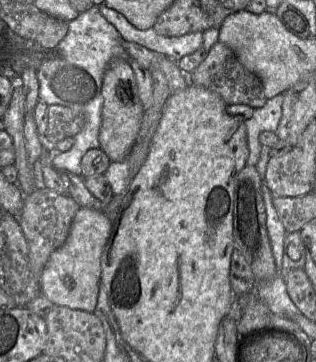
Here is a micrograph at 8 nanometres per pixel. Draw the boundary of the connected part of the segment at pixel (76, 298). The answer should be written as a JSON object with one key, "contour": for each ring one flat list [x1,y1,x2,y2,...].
{"contour":[[82,207,75,214,65,243,50,255,41,277,41,293,54,305,92,313,101,283,101,255,109,241,113,221,103,211]]}

